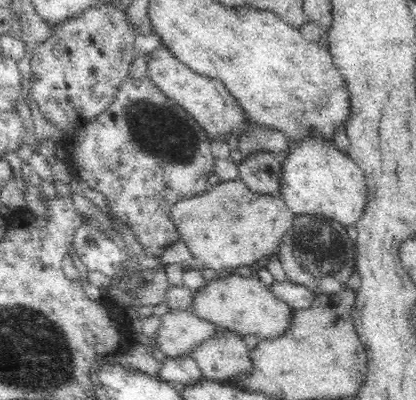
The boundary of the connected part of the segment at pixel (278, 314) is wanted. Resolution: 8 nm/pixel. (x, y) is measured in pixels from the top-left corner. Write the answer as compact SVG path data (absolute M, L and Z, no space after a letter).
M224 274L220 280L206 282L203 290L196 292L196 313L204 321L236 332L239 336L255 335L262 340L282 337L295 322L296 309L282 300L272 289L259 279L241 277L238 274Z

